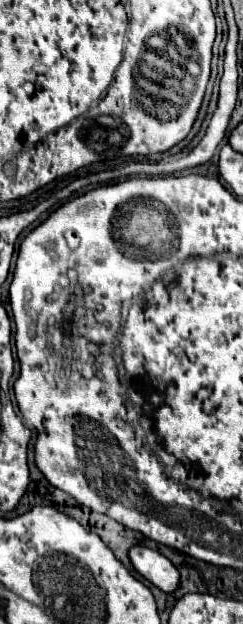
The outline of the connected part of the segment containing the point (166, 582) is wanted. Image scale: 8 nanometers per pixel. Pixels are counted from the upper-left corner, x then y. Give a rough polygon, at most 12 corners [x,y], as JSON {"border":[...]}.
{"border":[[137,544],[135,570],[163,592],[179,586],[177,568],[161,552]]}

